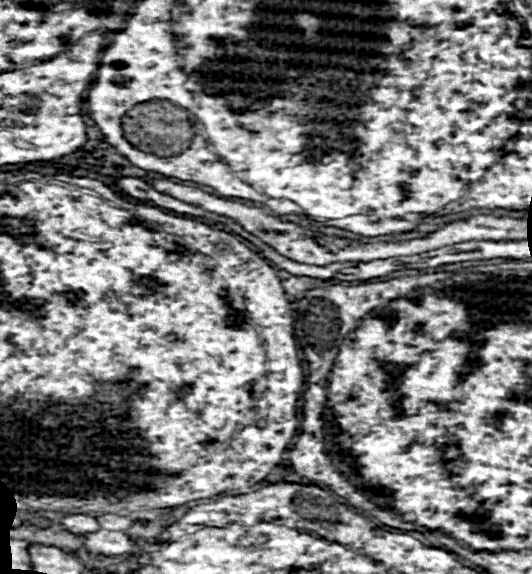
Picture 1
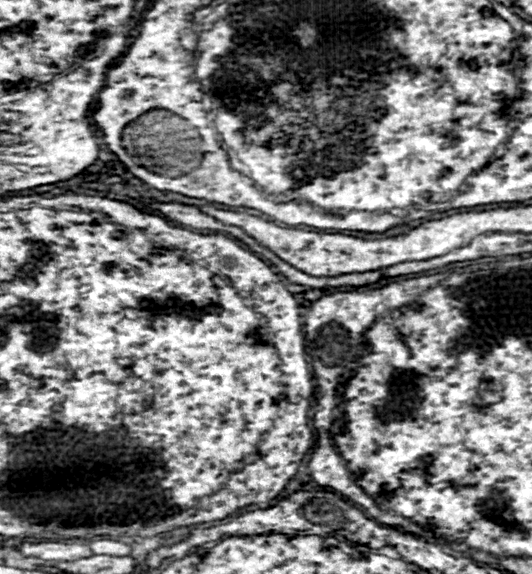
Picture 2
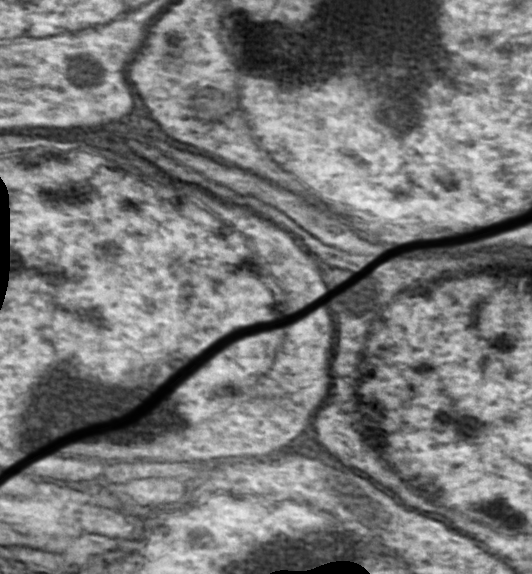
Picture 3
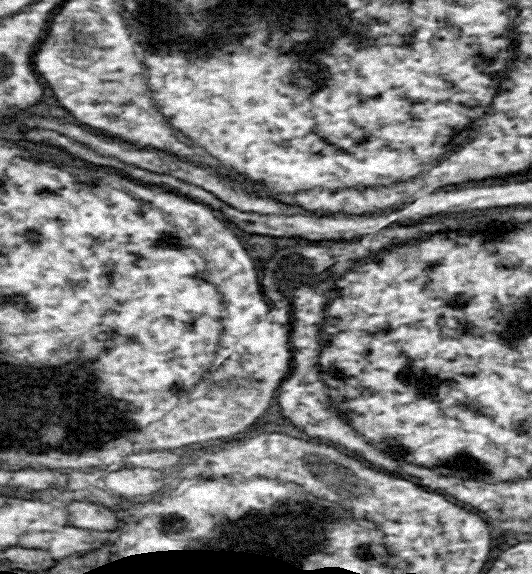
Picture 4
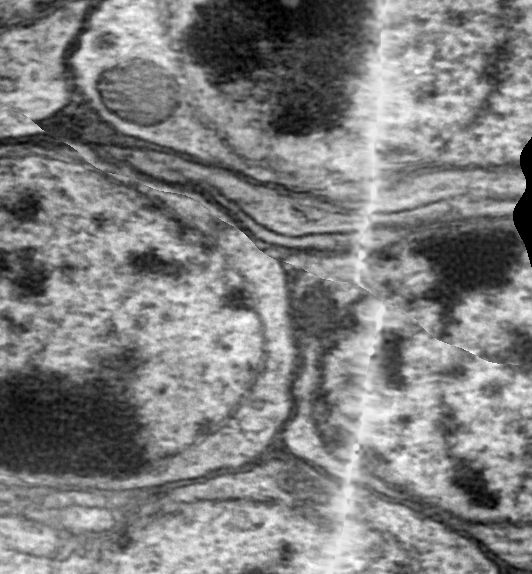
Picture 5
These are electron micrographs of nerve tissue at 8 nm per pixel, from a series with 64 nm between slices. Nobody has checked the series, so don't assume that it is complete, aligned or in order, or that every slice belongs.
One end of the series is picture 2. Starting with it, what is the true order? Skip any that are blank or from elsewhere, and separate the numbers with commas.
2, 5, 1, 3, 4

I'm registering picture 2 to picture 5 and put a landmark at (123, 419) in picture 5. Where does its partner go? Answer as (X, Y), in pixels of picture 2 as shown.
(149, 464)

